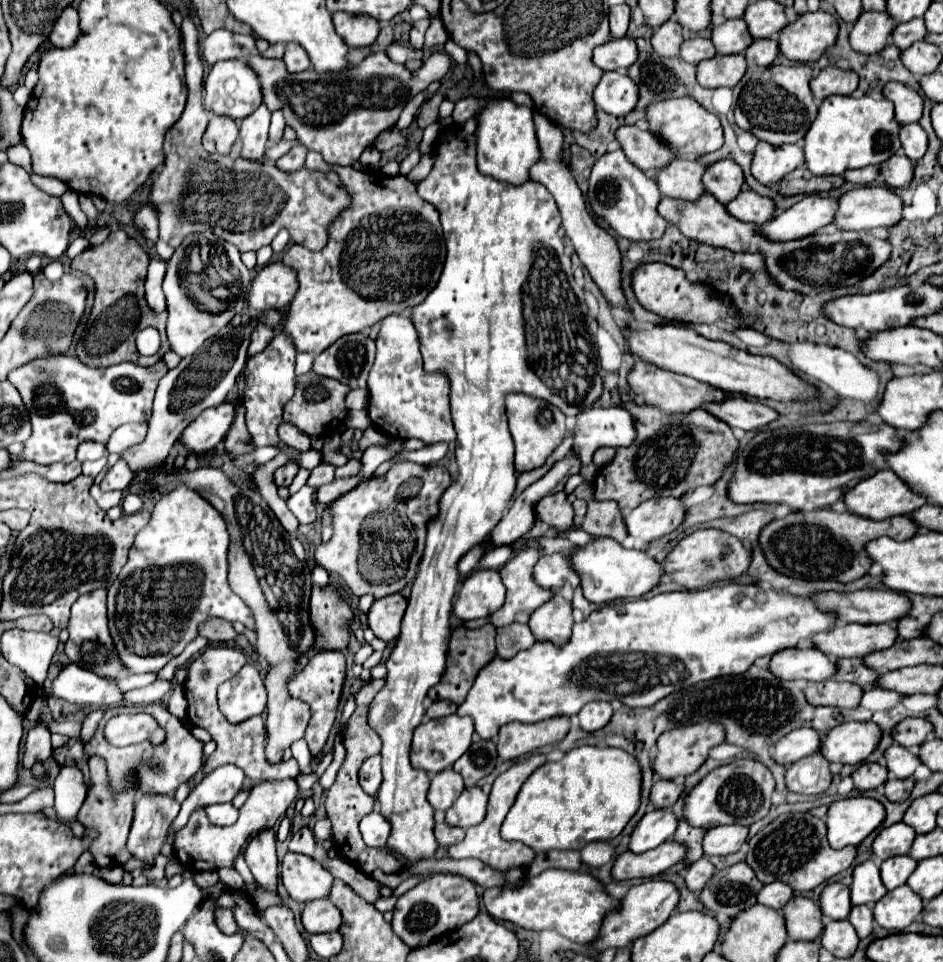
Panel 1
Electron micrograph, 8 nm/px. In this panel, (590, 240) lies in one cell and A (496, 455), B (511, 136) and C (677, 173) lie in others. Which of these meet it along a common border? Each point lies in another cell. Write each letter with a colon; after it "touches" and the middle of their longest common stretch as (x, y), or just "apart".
A: touches (553, 198)
B: touches (537, 144)
C: apart

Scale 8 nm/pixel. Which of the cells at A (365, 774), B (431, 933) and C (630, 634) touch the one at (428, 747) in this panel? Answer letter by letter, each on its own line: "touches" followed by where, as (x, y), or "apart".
A: apart
B: apart
C: touches (469, 718)

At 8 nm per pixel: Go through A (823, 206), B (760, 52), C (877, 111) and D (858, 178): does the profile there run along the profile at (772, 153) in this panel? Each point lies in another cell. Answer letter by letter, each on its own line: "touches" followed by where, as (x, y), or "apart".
A: apart
B: apart
C: touches (803, 154)
D: apart

